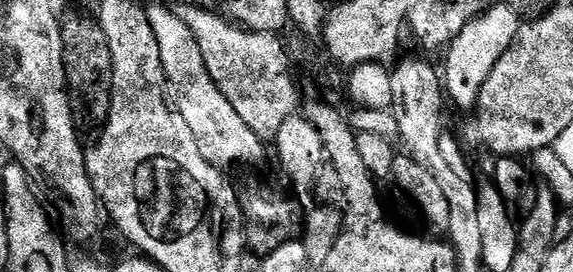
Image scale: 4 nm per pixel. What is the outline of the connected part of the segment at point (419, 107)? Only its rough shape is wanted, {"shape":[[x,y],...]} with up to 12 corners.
{"shape":[[422,59],[390,71],[405,150],[443,198],[466,193],[439,150],[444,87]]}

